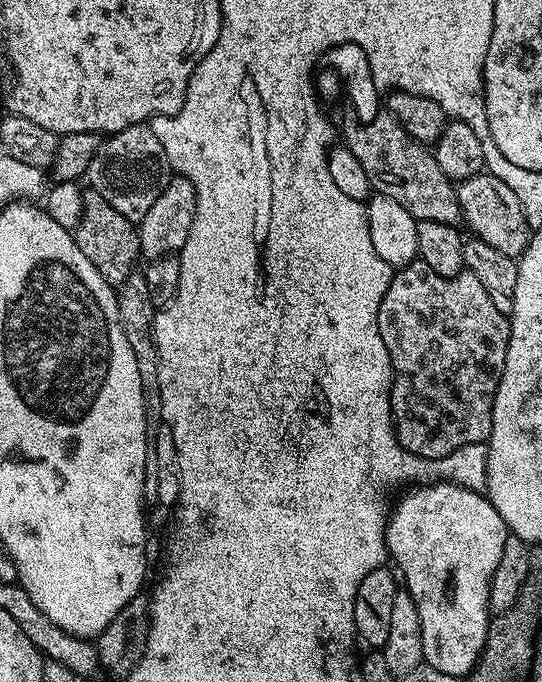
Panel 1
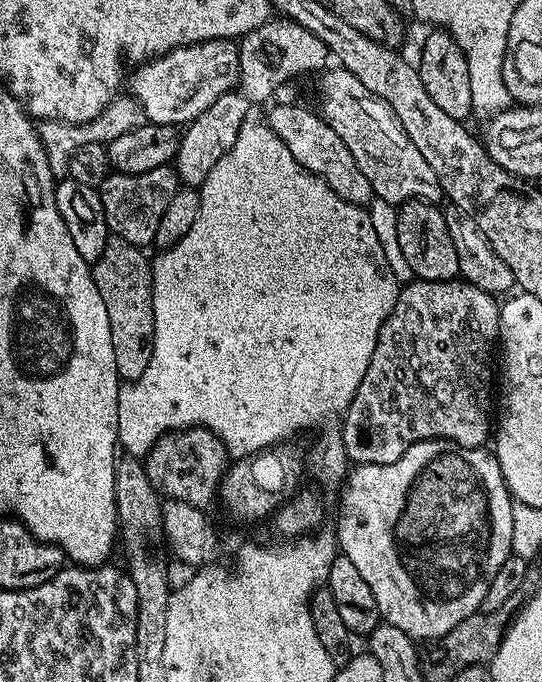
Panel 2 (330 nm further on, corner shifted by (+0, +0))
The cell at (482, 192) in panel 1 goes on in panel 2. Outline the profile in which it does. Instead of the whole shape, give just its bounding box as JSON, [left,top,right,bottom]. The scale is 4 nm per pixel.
[318,67,442,206]

